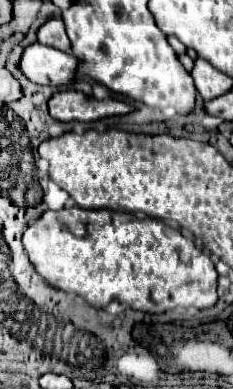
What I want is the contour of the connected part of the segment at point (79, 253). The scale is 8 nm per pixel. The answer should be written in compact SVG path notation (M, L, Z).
M73 206L47 210L31 228L27 228L23 244L37 274L41 274L53 288L73 292L97 308L117 300L133 310L163 314L173 308L211 308L217 302L217 272L209 254L205 254L191 238L157 218L137 218L135 214L107 208L89 210Z

